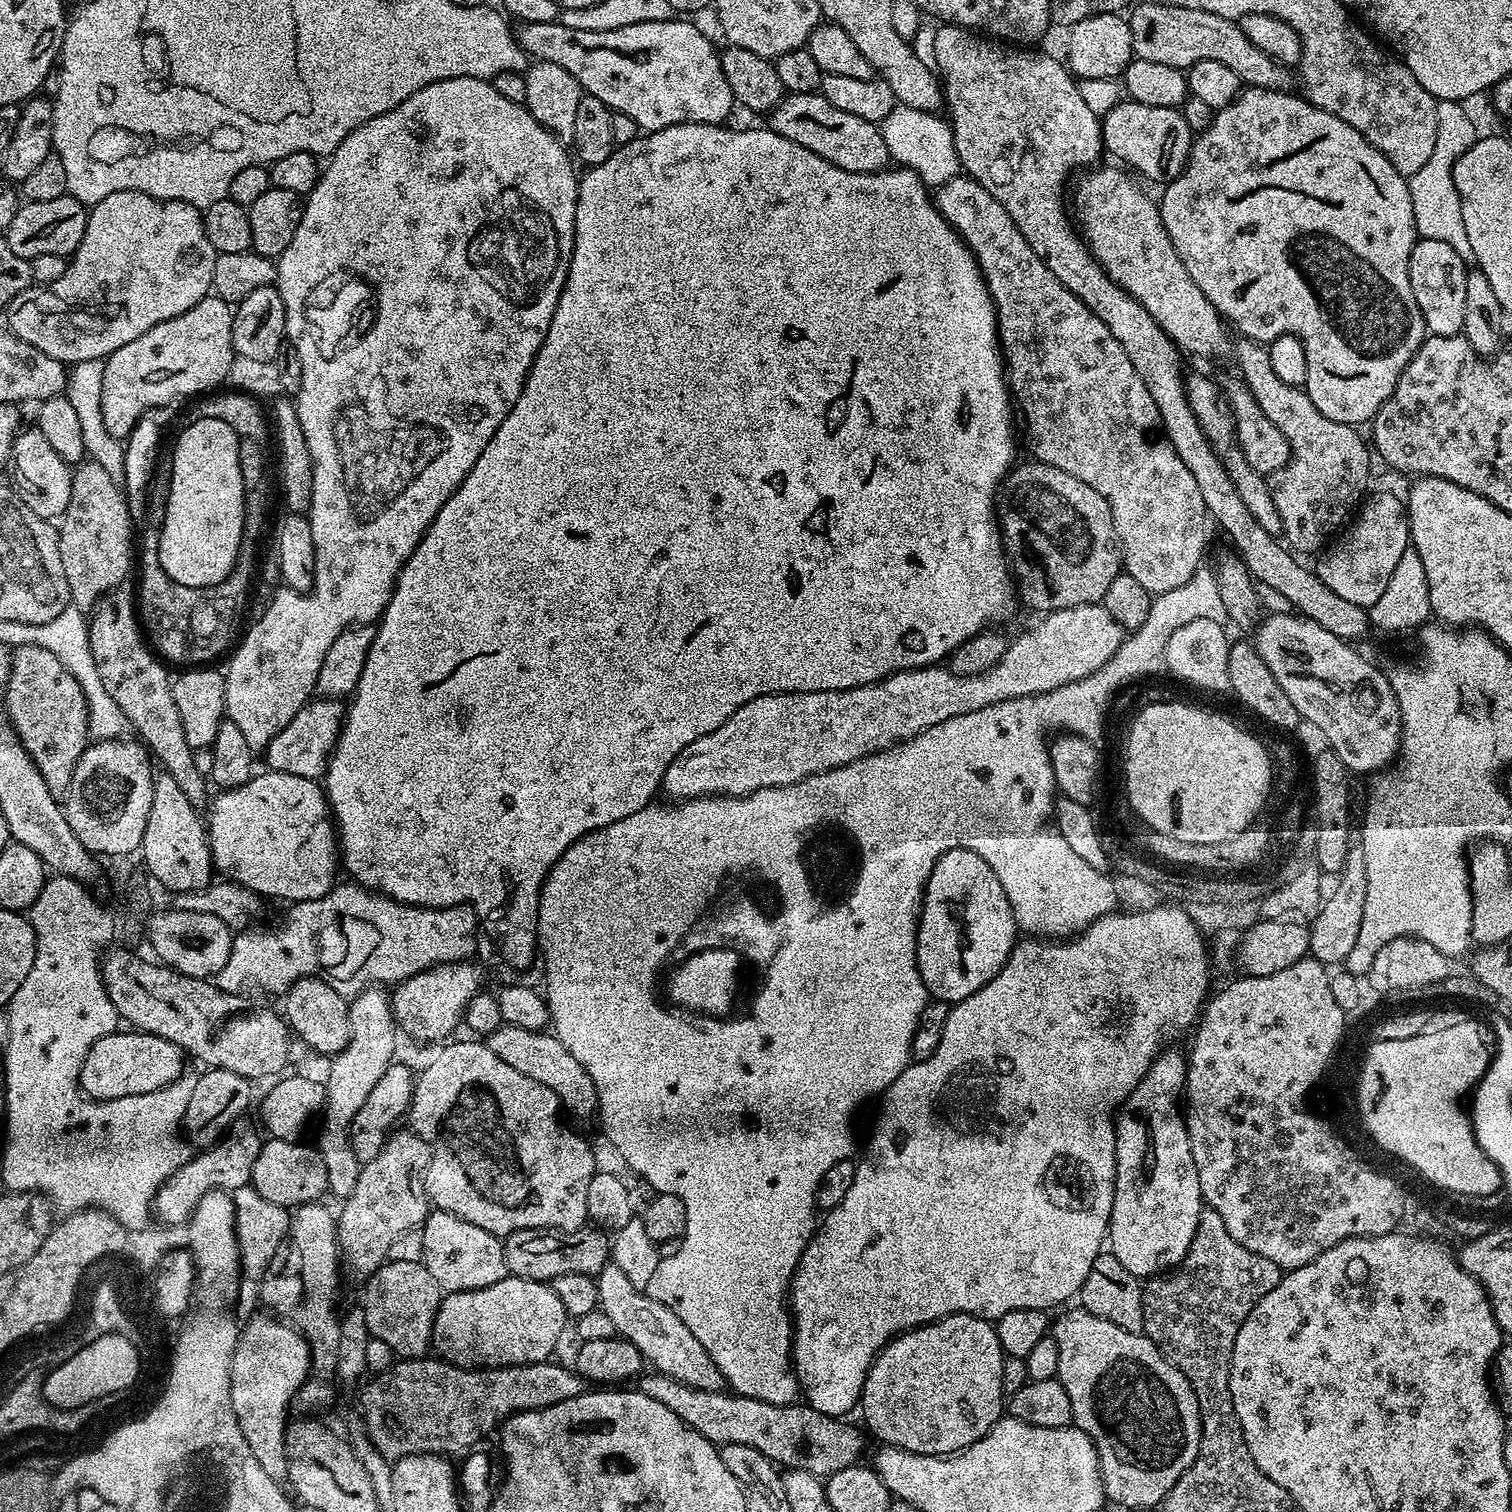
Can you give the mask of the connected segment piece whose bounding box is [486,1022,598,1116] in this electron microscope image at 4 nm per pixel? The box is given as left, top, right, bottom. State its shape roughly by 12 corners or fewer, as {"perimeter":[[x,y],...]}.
{"perimeter":[[502,1023],[486,1043],[550,1086],[576,1116],[597,1111],[594,1078],[551,1031]]}

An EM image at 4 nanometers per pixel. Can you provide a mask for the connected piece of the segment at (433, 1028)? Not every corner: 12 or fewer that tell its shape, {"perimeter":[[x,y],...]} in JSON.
{"perimeter":[[472,962],[436,964],[391,993],[399,1031],[440,1040],[481,991]]}

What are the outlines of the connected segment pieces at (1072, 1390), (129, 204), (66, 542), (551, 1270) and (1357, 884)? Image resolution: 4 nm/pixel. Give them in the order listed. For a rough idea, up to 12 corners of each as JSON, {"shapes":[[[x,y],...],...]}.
{"shapes":[[[1055,1317],[1056,1375],[1105,1497],[1163,1505],[1200,1449],[1147,1336]],[[118,190],[6,326],[71,366],[212,292],[201,209]],[[98,462],[75,465],[58,520],[71,603],[134,568],[134,521]],[[596,1226],[503,1237],[509,1273],[596,1278],[610,1262]],[[1366,854],[1344,868],[1308,928],[1311,959],[1343,965],[1366,910]]]}

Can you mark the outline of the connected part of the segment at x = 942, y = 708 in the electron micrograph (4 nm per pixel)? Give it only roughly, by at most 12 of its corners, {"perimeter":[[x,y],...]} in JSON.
{"perimeter":[[1103,603],[1049,612],[982,674],[772,692],[690,742],[681,801],[793,784],[946,718],[1094,674]]}

